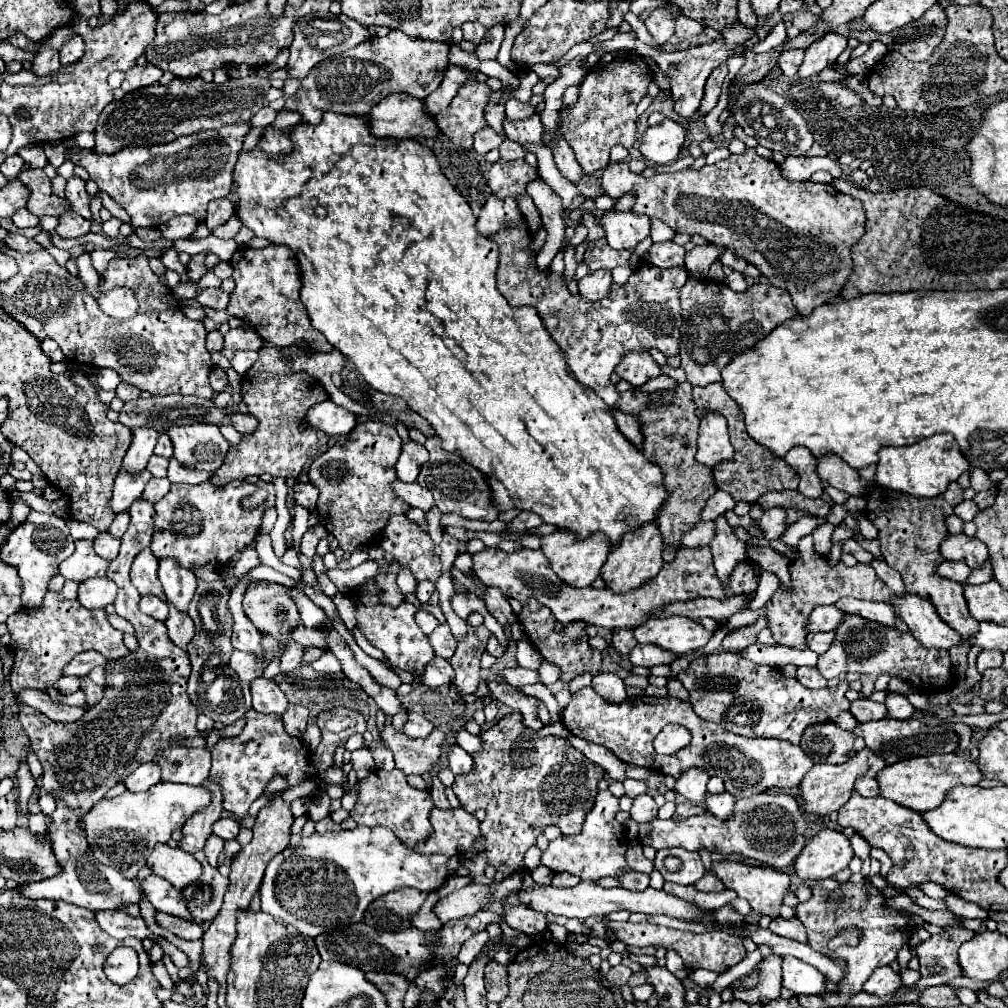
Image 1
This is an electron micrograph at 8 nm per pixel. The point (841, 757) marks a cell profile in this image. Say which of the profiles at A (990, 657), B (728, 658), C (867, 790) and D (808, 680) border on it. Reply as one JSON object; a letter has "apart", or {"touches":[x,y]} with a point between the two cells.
{"A":"apart","B":{"touches":[811,725]},"C":"apart","D":"apart"}

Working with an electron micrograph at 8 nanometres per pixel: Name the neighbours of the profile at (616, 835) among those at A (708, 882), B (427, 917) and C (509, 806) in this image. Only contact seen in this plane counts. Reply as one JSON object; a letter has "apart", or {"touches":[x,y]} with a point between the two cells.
{"A":"apart","B":"apart","C":{"touches":[584,818]}}

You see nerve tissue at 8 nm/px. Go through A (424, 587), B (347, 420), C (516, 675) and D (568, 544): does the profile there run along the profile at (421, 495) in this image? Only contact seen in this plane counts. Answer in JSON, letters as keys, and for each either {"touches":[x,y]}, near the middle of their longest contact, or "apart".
{"A":"apart","B":"apart","C":"apart","D":"apart"}

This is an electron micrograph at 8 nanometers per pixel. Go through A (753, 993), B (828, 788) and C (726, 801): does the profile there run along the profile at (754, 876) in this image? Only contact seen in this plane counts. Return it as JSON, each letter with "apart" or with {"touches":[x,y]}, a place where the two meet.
{"A":"apart","B":"apart","C":"apart"}

